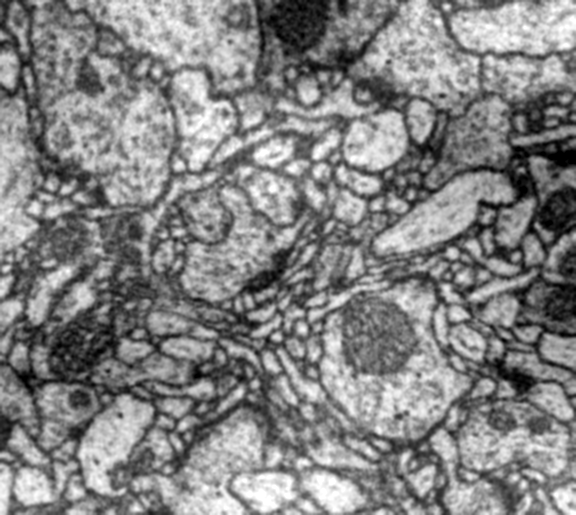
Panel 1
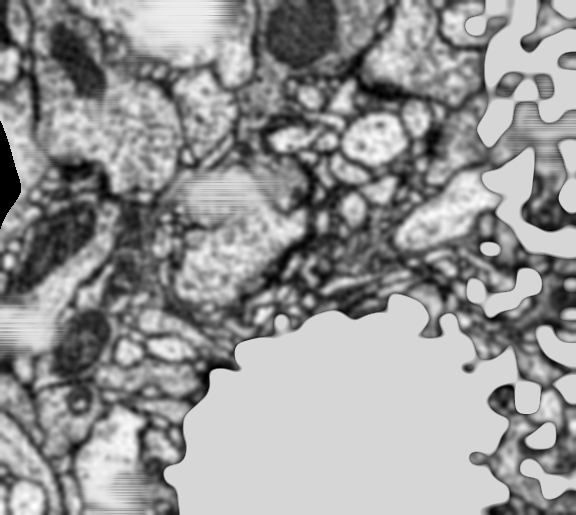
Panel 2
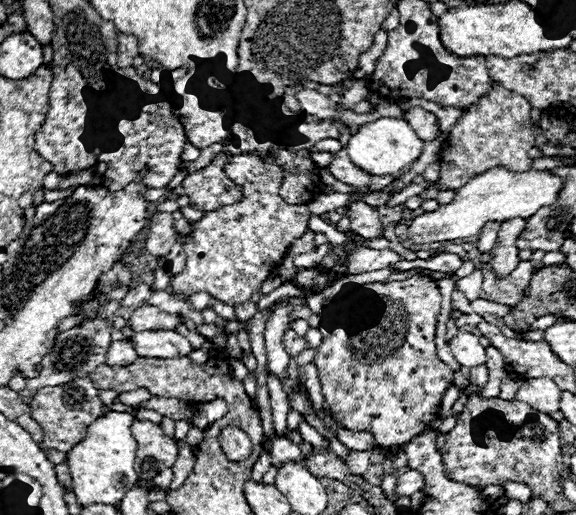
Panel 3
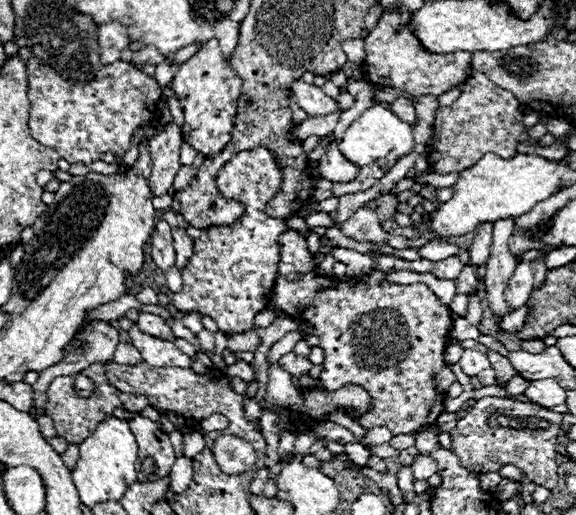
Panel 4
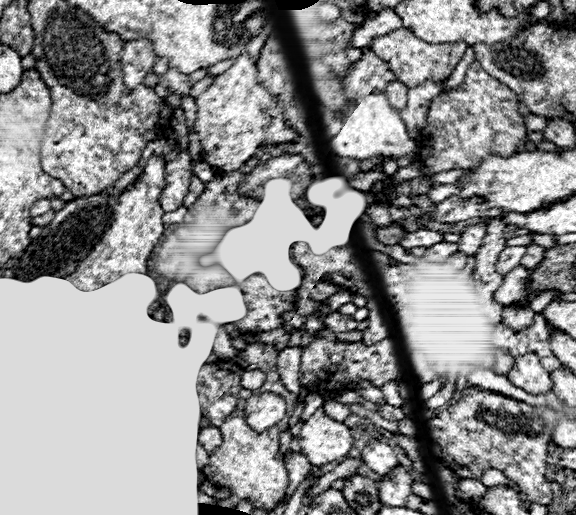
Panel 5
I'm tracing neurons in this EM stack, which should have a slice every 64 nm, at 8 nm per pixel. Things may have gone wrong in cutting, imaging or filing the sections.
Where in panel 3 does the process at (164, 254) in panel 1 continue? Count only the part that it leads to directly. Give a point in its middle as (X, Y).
(161, 238)

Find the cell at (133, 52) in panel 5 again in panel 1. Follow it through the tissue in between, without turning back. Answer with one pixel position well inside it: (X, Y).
(108, 44)

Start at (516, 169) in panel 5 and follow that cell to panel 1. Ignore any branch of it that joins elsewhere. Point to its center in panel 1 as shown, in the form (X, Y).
(445, 215)

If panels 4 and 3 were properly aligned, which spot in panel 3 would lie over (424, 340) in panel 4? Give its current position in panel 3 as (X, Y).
(420, 327)

